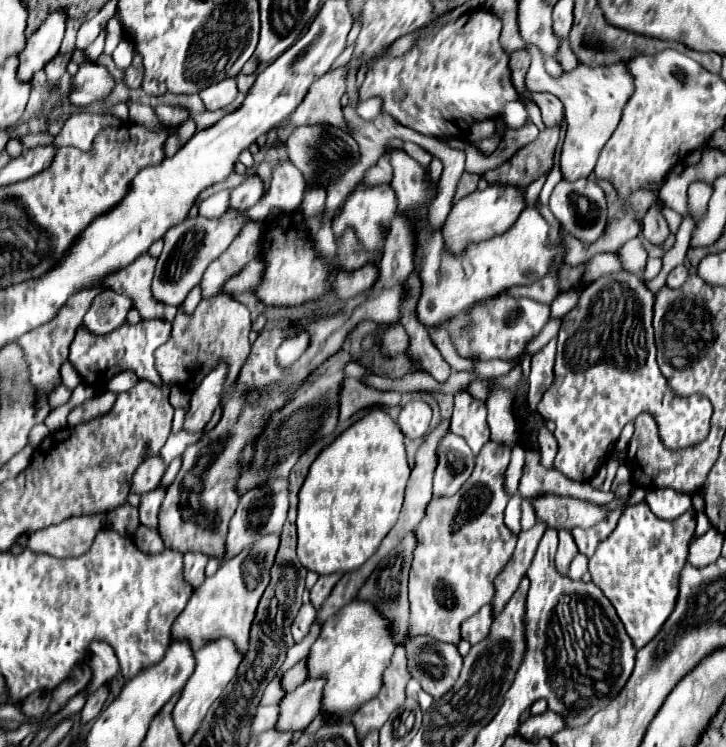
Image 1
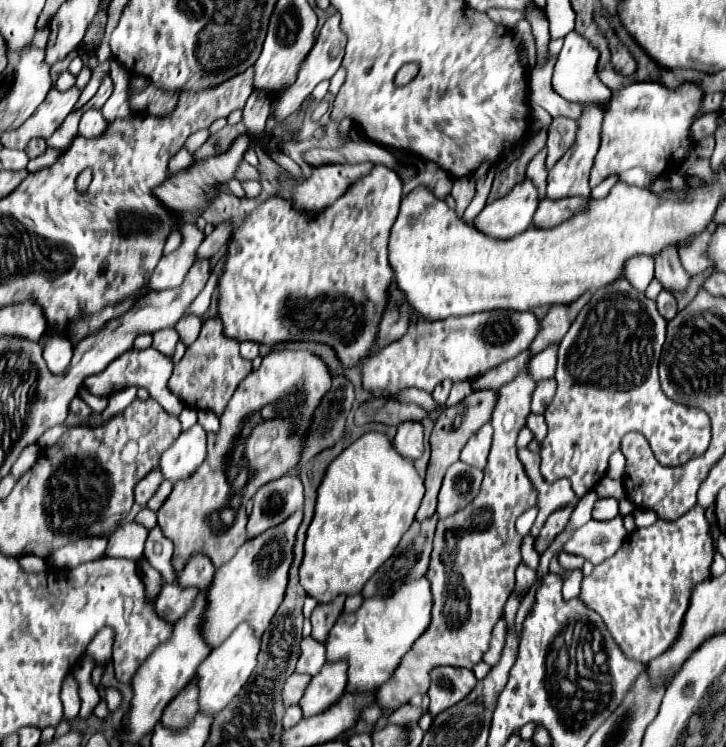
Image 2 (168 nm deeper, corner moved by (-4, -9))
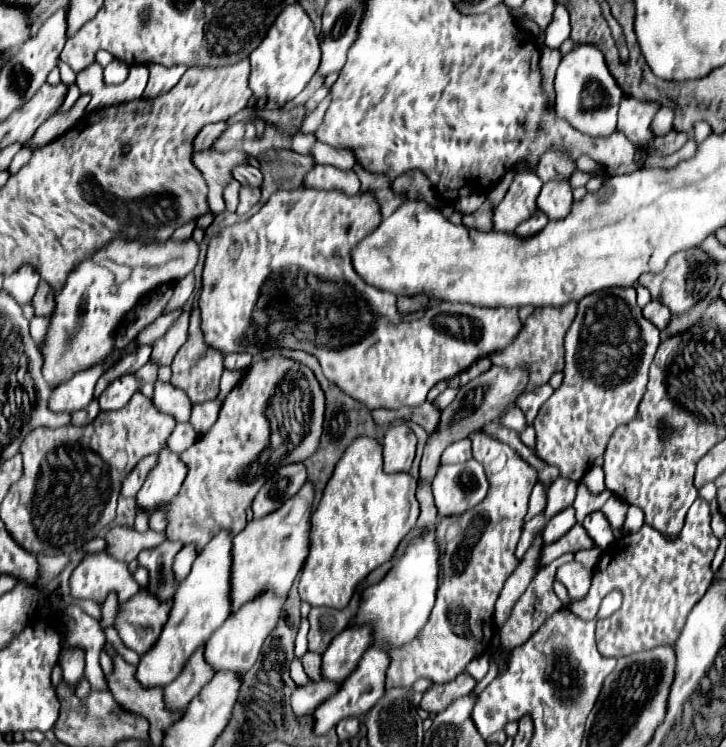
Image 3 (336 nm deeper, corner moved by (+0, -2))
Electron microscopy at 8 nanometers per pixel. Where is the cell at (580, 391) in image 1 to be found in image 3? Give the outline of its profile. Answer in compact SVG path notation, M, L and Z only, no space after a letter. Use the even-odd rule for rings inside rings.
M629 286L629 288L615 288L615 290L601 290L601 292L589 294L587 298L583 298L583 300L579 302L577 316L575 316L573 324L569 326L569 330L567 330L567 334L565 334L565 368L563 368L563 382L561 382L561 386L551 394L551 398L541 406L539 414L535 416L535 422L533 422L535 432L537 432L537 442L535 442L535 452L537 452L537 456L539 456L543 462L547 462L547 464L557 466L557 468L561 470L561 476L563 476L563 478L571 478L573 482L579 482L579 480L585 476L585 472L591 470L593 462L595 462L599 456L603 456L603 452L605 452L605 448L607 448L607 440L609 440L609 436L613 434L613 430L615 430L617 426L627 424L627 422L631 422L633 418L637 418L639 402L643 400L643 394L645 394L647 382L649 382L649 366L651 366L651 362L653 362L653 356L655 356L655 352L657 352L659 342L661 342L661 338L659 338L659 328L657 328L655 324L651 324L651 322L643 316L643 310L641 310L641 308L637 306L637 302L635 302L635 288L633 288L633 286Z

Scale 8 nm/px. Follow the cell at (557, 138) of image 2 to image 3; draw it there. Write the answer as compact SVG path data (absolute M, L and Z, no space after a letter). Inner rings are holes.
M551 148L547 150L537 168L535 168L535 174L543 180L543 182L549 182L549 180L555 180L555 178L567 178L569 174L575 172L575 164L569 156L567 150L563 148Z

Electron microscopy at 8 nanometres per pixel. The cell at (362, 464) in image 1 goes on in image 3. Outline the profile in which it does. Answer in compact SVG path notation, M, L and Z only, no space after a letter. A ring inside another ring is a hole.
M355 438L323 490L323 498L311 518L309 556L299 580L299 596L311 606L345 608L357 582L389 562L407 530L415 526L419 516L415 478L407 472L387 474L381 452L383 446L375 438Z

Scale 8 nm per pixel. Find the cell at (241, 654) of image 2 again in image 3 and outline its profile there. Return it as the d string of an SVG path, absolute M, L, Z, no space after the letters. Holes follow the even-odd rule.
M265 592L257 598L253 598L251 602L243 604L235 614L231 614L223 626L219 630L215 630L215 634L207 640L205 644L205 660L207 664L219 672L219 670L233 670L233 674L247 674L247 670L255 664L255 660L259 658L263 640L273 632L281 610L283 610L283 602L285 598L275 596L273 592Z

